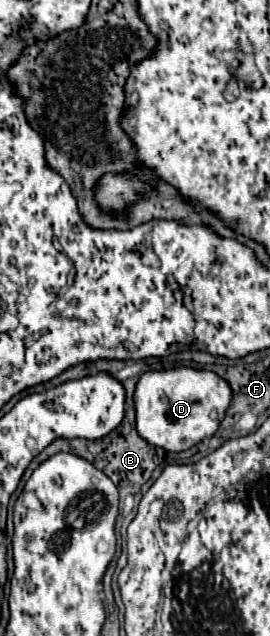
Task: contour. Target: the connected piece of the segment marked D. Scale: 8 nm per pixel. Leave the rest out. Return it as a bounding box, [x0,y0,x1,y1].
[134,368,230,452]

